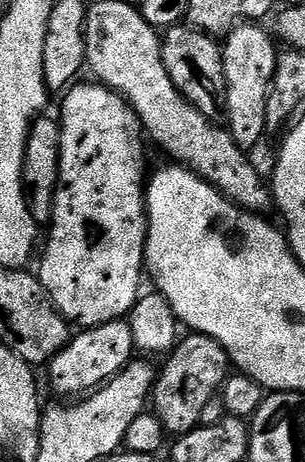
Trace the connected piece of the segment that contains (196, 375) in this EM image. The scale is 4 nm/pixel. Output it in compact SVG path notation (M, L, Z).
M186 334L174 351L165 357L166 365L157 373L152 393L152 411L171 437L199 427L200 414L214 396L219 395L222 383L231 375L230 356L211 336Z

